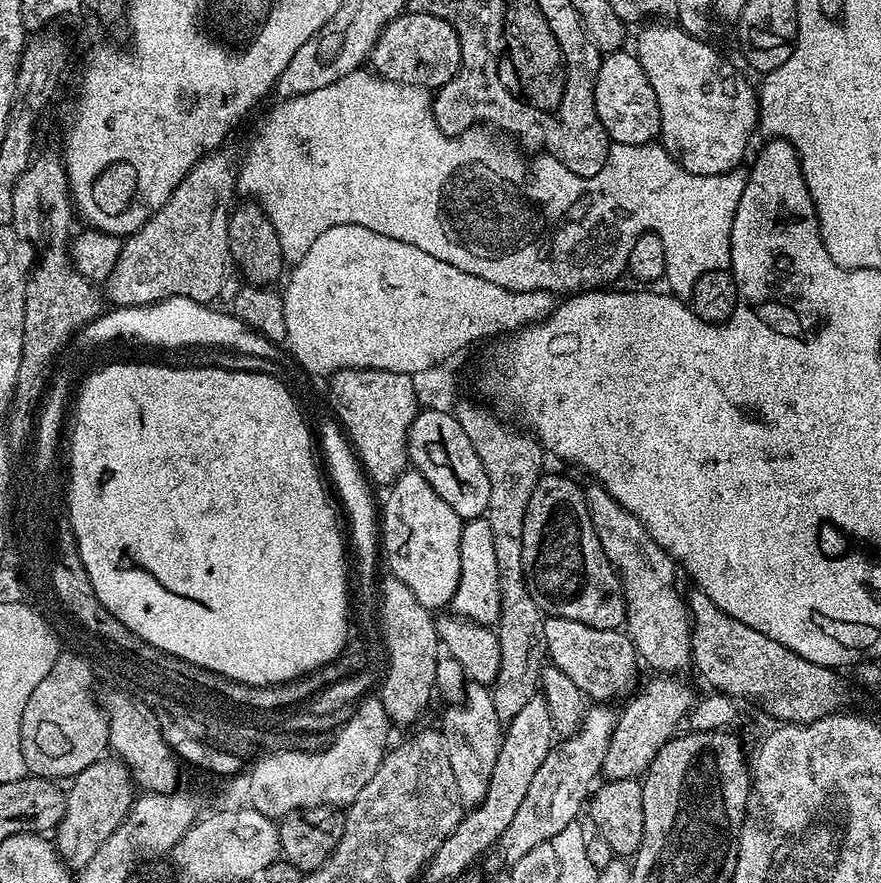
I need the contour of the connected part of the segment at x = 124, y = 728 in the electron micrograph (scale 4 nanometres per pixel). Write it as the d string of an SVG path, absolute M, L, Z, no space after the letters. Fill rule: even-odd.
M116 696L112 705L107 705L109 749L127 764L137 789L144 792L175 792L179 785L176 783L180 780L181 761L165 742L155 719L143 707L133 704L124 696Z

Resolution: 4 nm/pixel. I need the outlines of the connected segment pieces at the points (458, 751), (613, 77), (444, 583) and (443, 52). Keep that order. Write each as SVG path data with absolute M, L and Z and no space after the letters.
M469 683L464 689L463 700L448 706L444 712L442 735L454 770L458 798L465 809L477 808L482 798L486 798L490 774L494 774L494 766L498 762L502 735L502 722L494 711L492 693L485 685Z
M631 51L609 52L601 59L598 78L594 86L594 106L598 110L598 118L607 130L609 141L612 144L651 144L659 137L658 98L654 98L654 86L650 86L650 78L646 78L640 61Z
M406 470L387 489L388 497L382 500L382 556L388 559L388 568L395 579L406 582L414 598L422 602L429 610L444 610L451 605L454 590L458 590L460 577L460 559L458 550L462 542L462 530L465 521L454 514L454 509L444 501L438 490L422 478L422 474L415 470Z
M405 11L395 16L382 30L372 51L370 64L386 80L439 90L443 84L453 80L460 69L458 34L454 34L442 18L434 18L434 14Z

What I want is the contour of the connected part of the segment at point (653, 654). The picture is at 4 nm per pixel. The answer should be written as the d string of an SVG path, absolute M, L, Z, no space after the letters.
M592 482L587 485L584 497L590 510L590 522L594 522L594 534L598 534L598 542L602 542L602 550L606 558L620 575L620 585L624 588L624 600L628 604L628 614L626 617L626 635L636 648L637 657L644 660L655 671L660 674L680 674L684 667L692 664L692 625L688 618L688 605L685 593L680 593L680 588L676 585L676 572L678 565L672 557L650 538L646 526L630 514L630 510L618 503L616 499L605 488Z

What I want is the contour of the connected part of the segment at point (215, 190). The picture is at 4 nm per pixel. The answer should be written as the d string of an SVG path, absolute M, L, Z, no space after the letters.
M224 150L208 153L207 156L202 157L202 159L200 159L200 161L188 171L186 178L182 178L182 182L177 188L175 188L175 190L173 190L170 194L170 198L165 204L162 205L162 207L160 207L137 232L133 232L131 236L127 237L127 239L121 243L120 257L114 266L114 270L108 275L106 281L106 287L108 287L108 292L106 288L106 296L107 299L109 296L109 298L113 300L111 302L113 305L121 308L142 308L146 304L158 303L159 300L169 300L173 296L181 296L182 298L193 300L199 304L211 305L213 303L212 299L223 290L224 275L227 274L228 268L230 269L230 253L228 251L228 217L232 215L232 209L234 207L234 199L232 200L232 195L235 197L238 192L236 186L237 168L237 161L235 159L232 161L231 158L224 153Z

